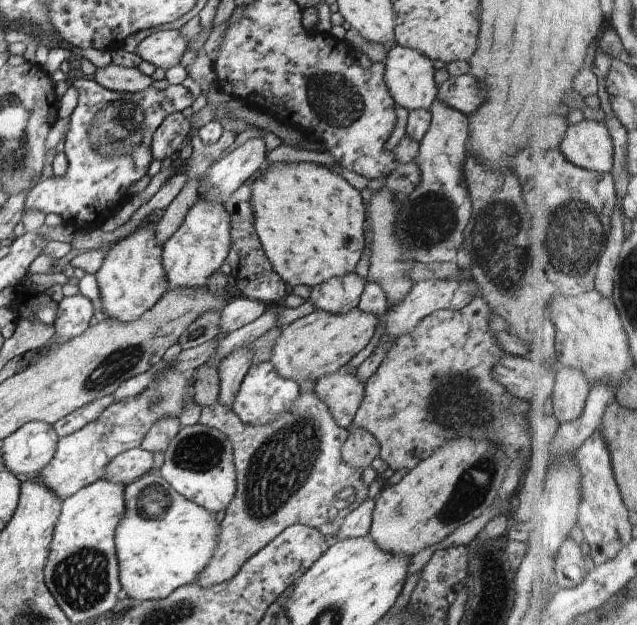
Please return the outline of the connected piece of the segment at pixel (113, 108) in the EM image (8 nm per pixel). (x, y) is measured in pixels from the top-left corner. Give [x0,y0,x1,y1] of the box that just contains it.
[26,77,194,232]

